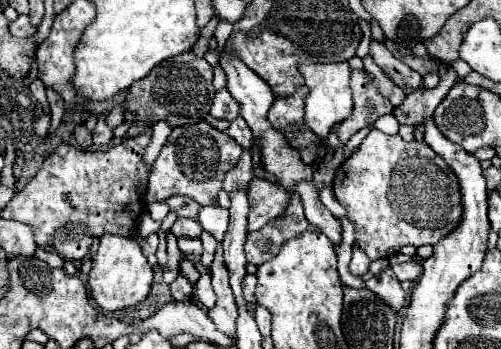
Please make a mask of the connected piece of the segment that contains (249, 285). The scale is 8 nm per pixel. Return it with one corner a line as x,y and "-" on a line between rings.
247,275
243,279
243,293
245,293
245,299
247,303
255,303
255,285
257,285
257,277
255,275

